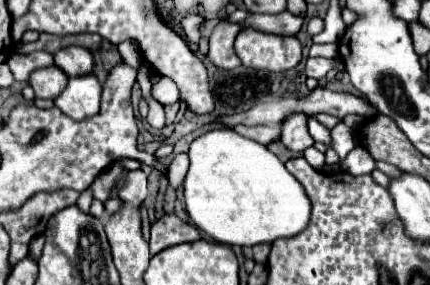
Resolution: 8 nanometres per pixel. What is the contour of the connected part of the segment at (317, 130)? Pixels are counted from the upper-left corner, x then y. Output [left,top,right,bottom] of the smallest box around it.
[309,118,331,146]

